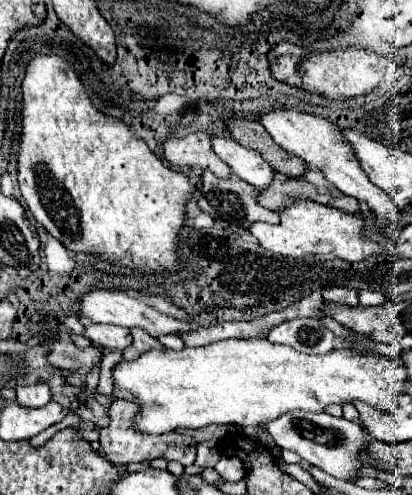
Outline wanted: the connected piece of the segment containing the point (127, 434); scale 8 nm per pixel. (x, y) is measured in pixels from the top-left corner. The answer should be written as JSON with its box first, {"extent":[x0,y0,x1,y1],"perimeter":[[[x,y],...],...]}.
{"extent":[100,399,196,467],"perimeter":[[[116,399],[112,401],[110,409],[108,409],[108,417],[110,417],[110,425],[100,429],[100,447],[104,451],[104,455],[108,457],[110,463],[114,465],[126,465],[132,461],[150,461],[156,457],[164,457],[166,461],[178,461],[184,467],[192,465],[196,459],[196,441],[194,437],[186,435],[186,433],[166,433],[166,435],[142,435],[136,433],[132,429],[132,417],[136,413],[136,405],[124,399]]]}

